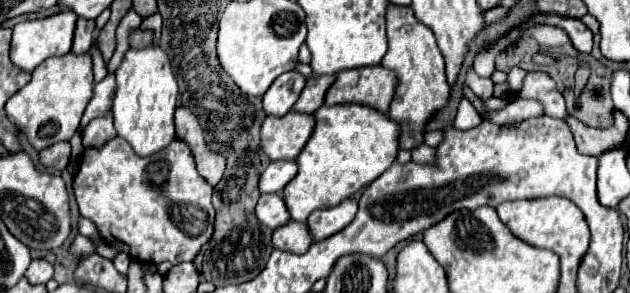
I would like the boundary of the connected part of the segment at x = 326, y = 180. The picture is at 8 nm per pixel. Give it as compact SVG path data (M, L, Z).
M323 105L313 115L315 115L315 127L311 131L309 141L305 143L305 147L301 149L297 157L299 171L283 189L283 201L293 221L305 221L309 213L313 213L315 209L335 207L347 197L353 197L355 193L359 193L367 183L375 181L381 173L385 173L391 167L391 163L397 157L397 149L399 149L399 143L395 141L395 121L391 121L387 115L371 107L363 107L363 105L327 107Z

